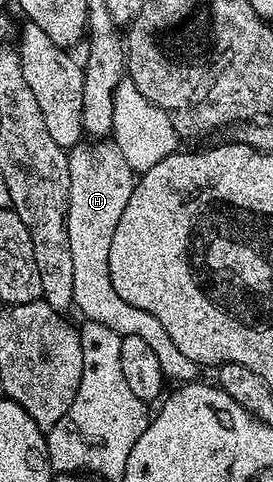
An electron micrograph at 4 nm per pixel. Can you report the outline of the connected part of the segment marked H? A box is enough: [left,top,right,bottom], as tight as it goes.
[66,140,200,384]

